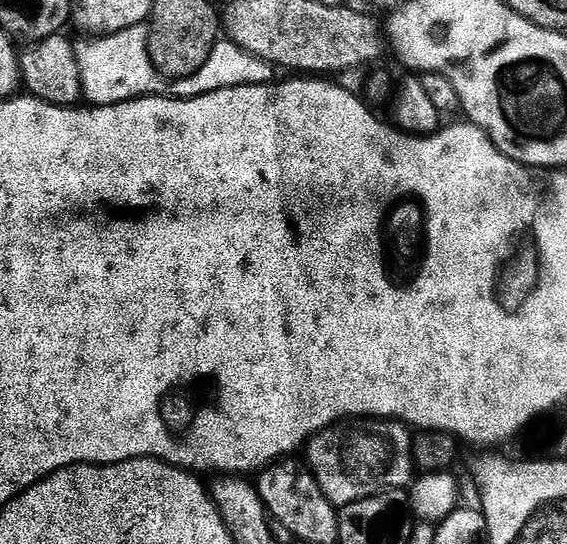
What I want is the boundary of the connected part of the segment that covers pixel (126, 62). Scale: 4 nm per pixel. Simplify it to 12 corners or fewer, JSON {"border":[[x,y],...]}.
{"border":[[146,30],[76,50],[83,99],[126,103],[162,94]]}

